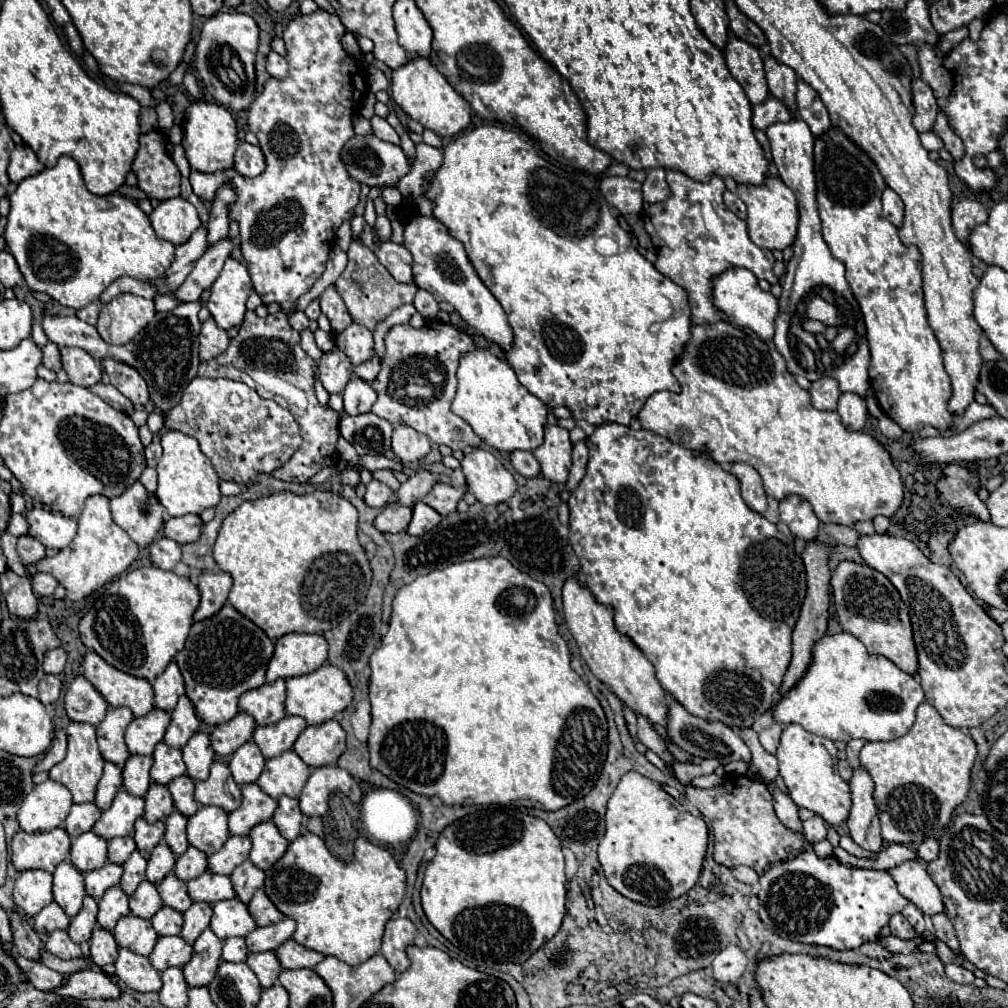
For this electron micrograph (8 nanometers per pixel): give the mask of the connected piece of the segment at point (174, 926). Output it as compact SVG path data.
M162 907L158 909L158 913L150 919L154 931L160 935L160 937L166 937L166 935L178 935L180 929L182 929L182 913L174 911L172 907Z

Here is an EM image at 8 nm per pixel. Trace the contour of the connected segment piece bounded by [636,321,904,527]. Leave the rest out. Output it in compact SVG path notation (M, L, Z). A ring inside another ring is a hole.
M718 321L718 323L712 323L712 325L692 325L690 333L692 333L692 337L684 345L682 355L672 365L672 373L674 373L674 377L680 383L680 393L658 391L652 397L648 397L646 403L642 405L642 409L636 415L636 419L640 421L640 425L644 429L650 429L654 433L660 433L662 437L668 437L672 443L682 445L682 447L688 447L688 449L702 449L702 447L706 447L716 463L748 463L748 465L752 465L760 473L760 477L764 481L764 491L770 497L774 497L774 499L780 501L786 495L796 493L796 495L800 495L800 497L804 497L804 499L808 499L812 503L814 513L816 513L816 517L822 523L838 523L838 525L854 527L854 523L858 523L858 521L872 521L876 515L892 517L898 511L898 507L902 505L902 499L904 499L904 483L902 483L900 473L896 471L896 467L894 467L888 451L882 449L878 445L878 441L874 437L870 437L868 433L848 431L840 423L840 415L836 411L818 411L818 409L814 409L812 403L810 403L810 393L806 389L802 389L794 381L794 375L788 373L788 369L786 369L784 357L772 345L764 343L758 335L748 333L748 331L732 325L730 321Z

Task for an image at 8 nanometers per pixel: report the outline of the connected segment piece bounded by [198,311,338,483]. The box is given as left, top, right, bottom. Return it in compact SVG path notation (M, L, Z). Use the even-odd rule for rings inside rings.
M246 311L246 319L238 335L230 341L226 353L210 363L202 363L198 369L200 377L226 377L242 381L264 399L276 401L280 407L288 409L302 435L300 449L270 475L290 483L304 483L324 467L336 463L336 441L338 441L338 413L330 407L322 407L314 393L314 367L316 363L300 347L300 333L288 325L288 317L278 311L268 317L258 317L254 311Z

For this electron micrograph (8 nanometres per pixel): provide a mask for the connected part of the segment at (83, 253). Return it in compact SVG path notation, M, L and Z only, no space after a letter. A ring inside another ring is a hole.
M60 157L56 167L44 169L18 183L18 189L10 195L10 213L4 237L26 279L26 285L32 291L42 291L58 303L74 309L82 309L88 303L98 301L100 293L118 277L128 275L140 281L156 281L164 277L166 269L174 261L176 249L170 241L156 237L148 215L132 199L120 193L104 197L90 193L84 185L80 167L72 157Z

